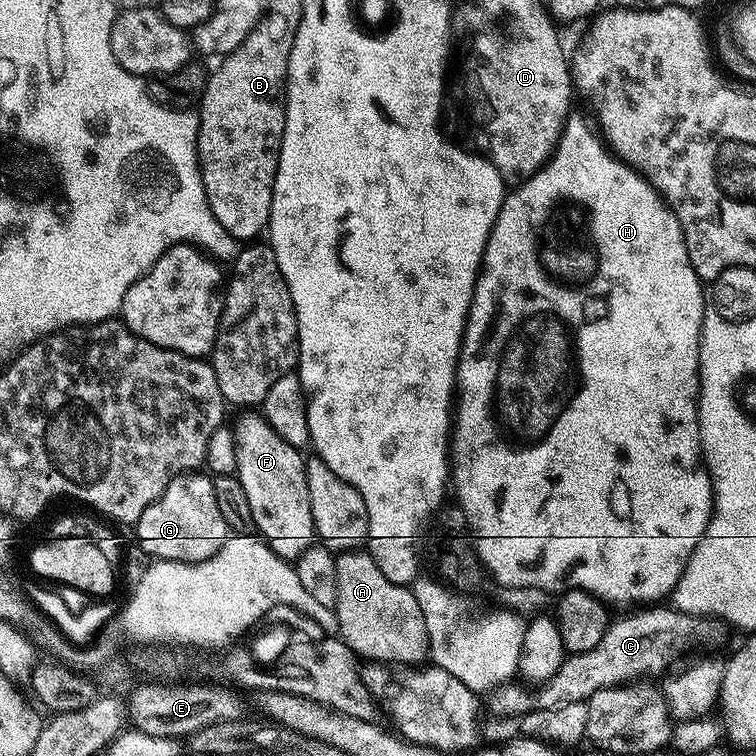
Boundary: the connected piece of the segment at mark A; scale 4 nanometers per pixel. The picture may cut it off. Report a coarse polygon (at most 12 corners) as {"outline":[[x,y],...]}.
{"outline":[[336,556],[336,632],[365,661],[428,656],[411,587]]}

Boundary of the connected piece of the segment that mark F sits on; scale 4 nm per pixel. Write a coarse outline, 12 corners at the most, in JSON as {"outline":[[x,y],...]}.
{"outline":[[263,415],[234,424],[255,531],[295,562],[316,531],[306,456]]}

